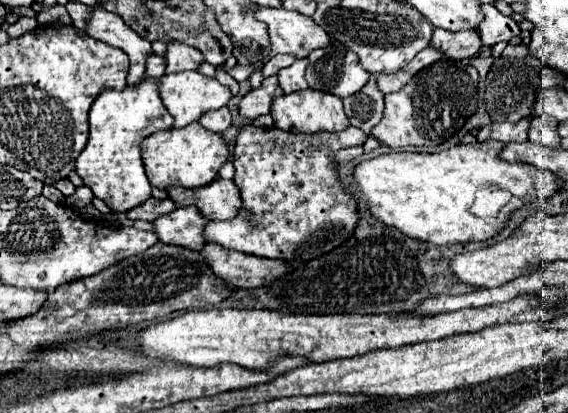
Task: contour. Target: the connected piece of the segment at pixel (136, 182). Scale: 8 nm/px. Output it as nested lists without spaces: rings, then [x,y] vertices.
[[[147,78],[143,80],[139,86],[127,86],[125,90],[103,90],[99,94],[99,98],[93,102],[91,112],[89,112],[89,142],[85,146],[85,150],[79,154],[77,158],[77,174],[81,176],[83,184],[91,188],[91,192],[95,194],[95,198],[103,200],[113,212],[129,212],[131,208],[143,204],[149,196],[151,196],[151,184],[145,176],[145,168],[143,168],[143,160],[141,160],[141,140],[151,136],[153,132],[159,130],[167,130],[173,126],[173,118],[167,112],[167,108],[161,102],[159,96],[159,88],[157,88],[157,80],[155,78]]]

